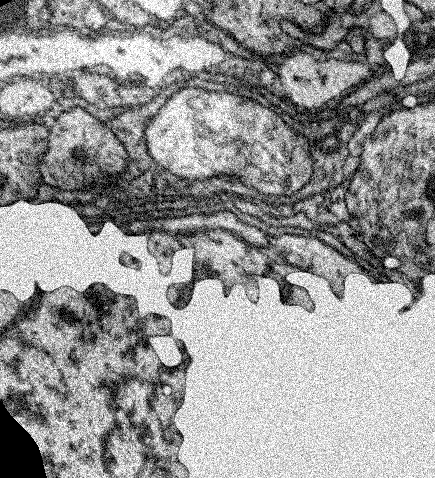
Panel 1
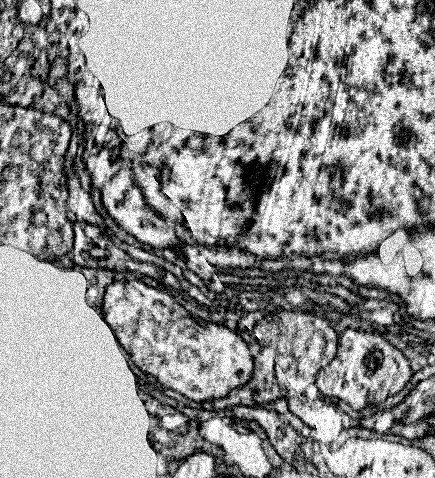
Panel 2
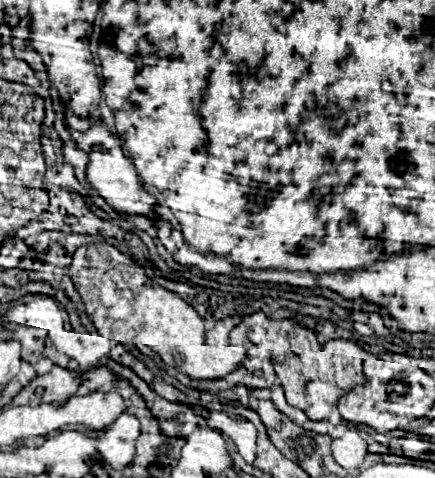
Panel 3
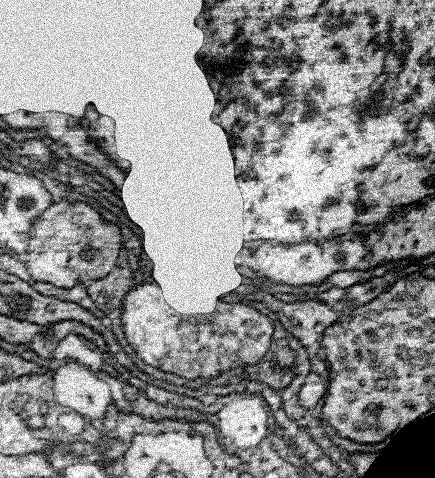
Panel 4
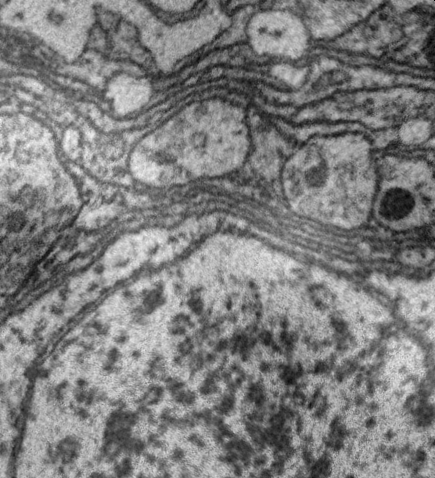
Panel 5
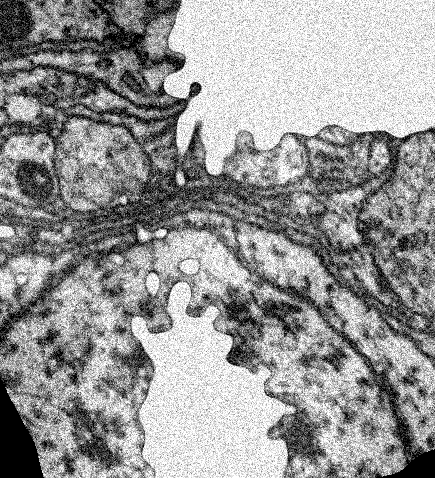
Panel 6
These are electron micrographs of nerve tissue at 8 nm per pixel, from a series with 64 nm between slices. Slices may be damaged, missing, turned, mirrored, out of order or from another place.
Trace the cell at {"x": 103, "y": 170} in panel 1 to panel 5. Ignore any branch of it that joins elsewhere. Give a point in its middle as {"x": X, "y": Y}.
{"x": 330, "y": 180}

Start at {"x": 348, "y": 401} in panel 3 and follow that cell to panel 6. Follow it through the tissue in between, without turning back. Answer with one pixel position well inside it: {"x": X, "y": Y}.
{"x": 22, "y": 170}

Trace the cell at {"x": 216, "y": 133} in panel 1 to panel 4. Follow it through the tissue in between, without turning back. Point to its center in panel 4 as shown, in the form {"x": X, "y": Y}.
{"x": 166, "y": 327}

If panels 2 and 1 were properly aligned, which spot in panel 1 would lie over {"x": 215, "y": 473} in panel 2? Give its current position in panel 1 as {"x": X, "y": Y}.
{"x": 145, "y": 27}

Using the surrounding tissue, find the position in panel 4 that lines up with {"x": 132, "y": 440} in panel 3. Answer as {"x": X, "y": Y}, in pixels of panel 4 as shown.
{"x": 138, "y": 454}

